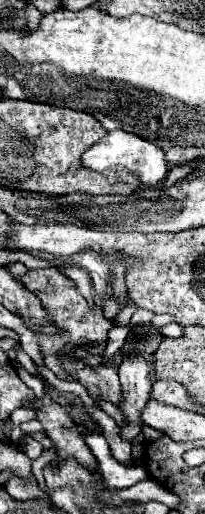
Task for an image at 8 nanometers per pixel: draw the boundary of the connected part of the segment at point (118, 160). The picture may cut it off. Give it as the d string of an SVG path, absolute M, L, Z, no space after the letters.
M110 131L104 139L100 139L96 145L92 145L84 155L82 155L82 163L94 171L104 171L112 165L124 167L128 171L132 171L134 175L140 177L140 181L144 185L156 185L158 181L162 181L168 175L168 161L164 159L164 151L158 145L152 145L150 141L134 135L134 133L126 133L126 131Z

